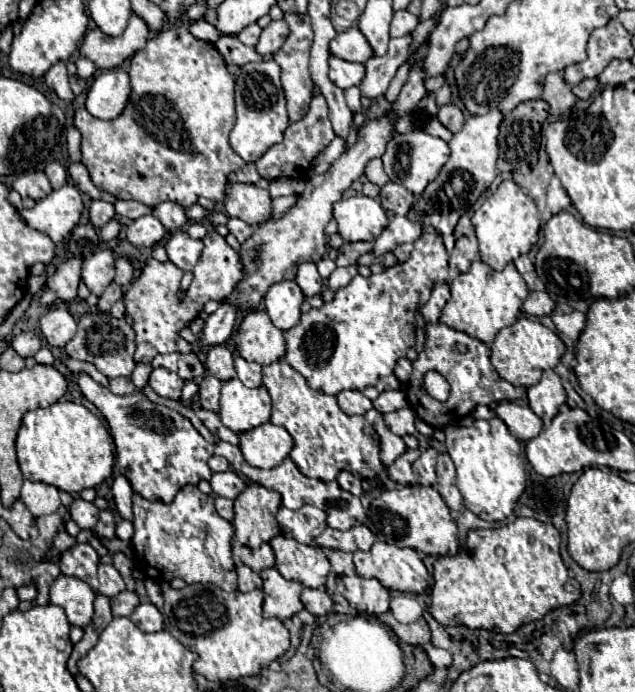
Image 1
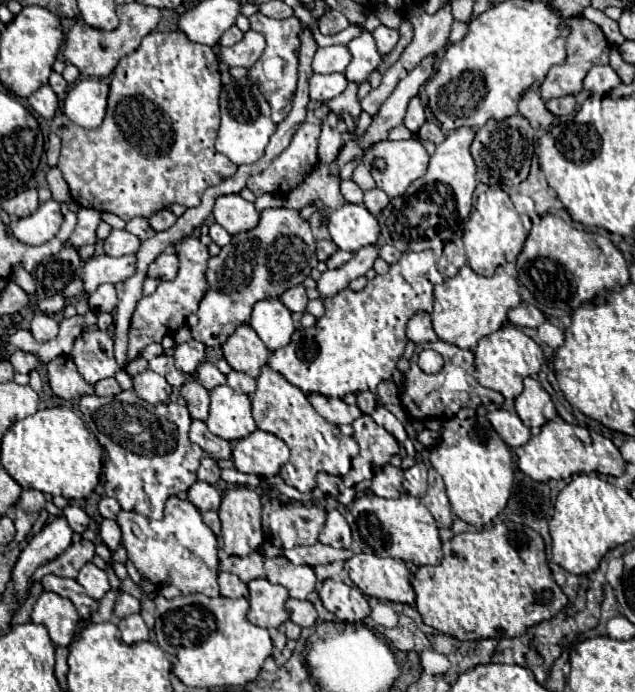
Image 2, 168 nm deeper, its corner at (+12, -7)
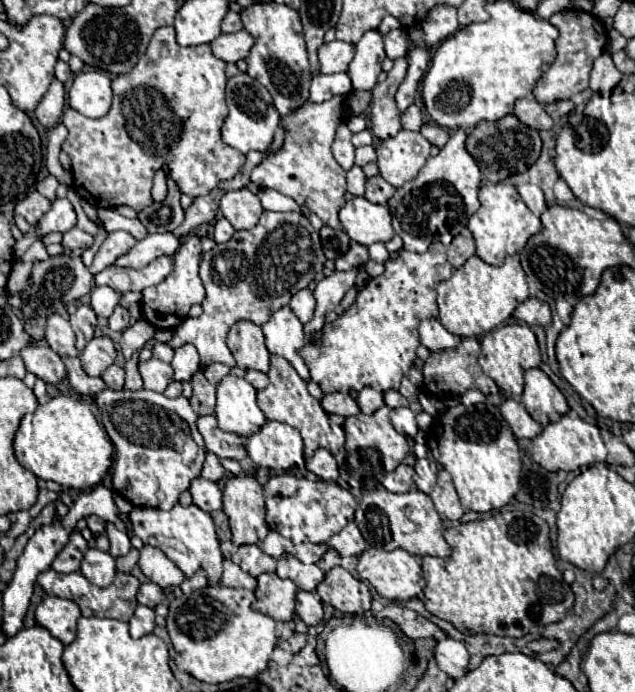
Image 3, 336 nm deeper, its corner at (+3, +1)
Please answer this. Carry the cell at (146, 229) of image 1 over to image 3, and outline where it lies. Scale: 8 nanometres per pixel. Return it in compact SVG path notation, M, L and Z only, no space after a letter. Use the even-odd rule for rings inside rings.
M109 232L107 240L101 244L99 252L95 254L93 264L89 266L91 274L101 272L103 268L111 266L121 254L125 254L137 240L129 232Z

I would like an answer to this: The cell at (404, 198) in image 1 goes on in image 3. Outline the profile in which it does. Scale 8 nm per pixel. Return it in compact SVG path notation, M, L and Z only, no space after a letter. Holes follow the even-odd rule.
M373 176L365 184L365 198L373 204L387 204L387 200L395 194L395 188L385 182L381 176Z

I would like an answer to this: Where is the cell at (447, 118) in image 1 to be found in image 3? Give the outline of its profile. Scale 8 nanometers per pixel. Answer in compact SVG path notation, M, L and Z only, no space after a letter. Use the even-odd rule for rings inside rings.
M425 124L425 126L421 128L421 134L423 134L423 138L427 138L427 140L429 140L433 146L437 146L437 148L443 148L445 142L449 140L449 132L447 132L445 128L437 126L437 124Z

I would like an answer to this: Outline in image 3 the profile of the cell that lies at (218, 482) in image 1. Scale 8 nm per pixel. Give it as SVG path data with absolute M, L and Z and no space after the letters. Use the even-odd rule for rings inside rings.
M195 478L189 488L193 496L193 504L205 512L215 512L221 508L221 490L215 482L205 478Z

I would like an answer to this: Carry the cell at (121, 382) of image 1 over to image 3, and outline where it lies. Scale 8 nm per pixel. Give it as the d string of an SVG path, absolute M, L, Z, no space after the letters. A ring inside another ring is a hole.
M113 364L113 366L109 366L109 370L105 370L105 374L103 374L101 378L105 380L107 388L111 388L111 390L121 390L121 388L123 388L123 380L125 380L123 376L125 376L123 368L117 366L117 364Z

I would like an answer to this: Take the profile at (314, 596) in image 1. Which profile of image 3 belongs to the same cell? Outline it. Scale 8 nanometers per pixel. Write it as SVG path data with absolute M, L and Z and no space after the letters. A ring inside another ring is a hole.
M297 592L297 604L295 614L299 620L303 620L307 626L317 626L323 620L323 604L313 592Z

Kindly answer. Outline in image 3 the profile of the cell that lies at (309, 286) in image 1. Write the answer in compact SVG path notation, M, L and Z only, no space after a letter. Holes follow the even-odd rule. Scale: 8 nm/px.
M303 288L299 290L291 302L289 302L289 308L293 310L293 314L297 314L297 318L305 324L311 320L313 316L313 310L315 310L315 298L313 298L313 292L309 288Z

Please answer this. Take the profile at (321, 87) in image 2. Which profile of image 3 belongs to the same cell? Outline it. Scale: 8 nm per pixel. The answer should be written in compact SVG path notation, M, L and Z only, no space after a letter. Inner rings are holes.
M345 72L341 74L317 74L311 80L311 102L325 102L337 94L349 94L351 88L351 80Z

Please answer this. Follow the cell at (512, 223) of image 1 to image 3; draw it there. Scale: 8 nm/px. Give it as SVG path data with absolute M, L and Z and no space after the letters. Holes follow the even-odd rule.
M485 184L479 190L481 208L469 218L467 228L475 238L476 255L487 264L499 266L505 256L523 250L525 242L541 230L541 220L525 206L519 192L511 184Z

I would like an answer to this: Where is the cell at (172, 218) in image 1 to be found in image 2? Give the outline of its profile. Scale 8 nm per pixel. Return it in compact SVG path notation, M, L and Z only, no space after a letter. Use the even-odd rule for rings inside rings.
M132 218L132 220L126 224L126 230L132 232L132 234L136 234L140 240L148 240L148 238L152 238L152 236L156 234L156 232L152 230L148 218Z

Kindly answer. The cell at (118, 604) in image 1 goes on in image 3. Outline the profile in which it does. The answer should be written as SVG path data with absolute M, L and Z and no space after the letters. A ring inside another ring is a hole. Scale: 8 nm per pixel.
M145 582L145 584L141 584L141 588L137 592L137 600L139 600L139 604L145 604L149 608L155 608L157 604L165 602L165 594L163 594L163 590L161 590L159 584Z

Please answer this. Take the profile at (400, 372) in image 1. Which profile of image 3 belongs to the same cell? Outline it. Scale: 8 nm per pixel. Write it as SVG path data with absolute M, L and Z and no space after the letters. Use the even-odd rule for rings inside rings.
M387 390L385 394L385 404L389 406L389 408L397 408L397 406L409 406L409 400L407 398L403 398L397 390Z

